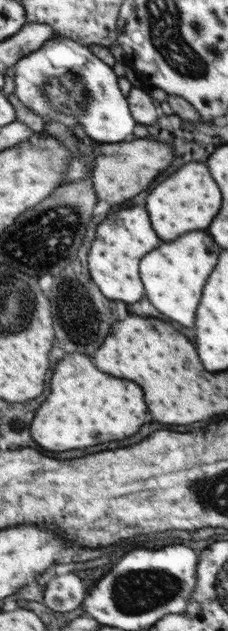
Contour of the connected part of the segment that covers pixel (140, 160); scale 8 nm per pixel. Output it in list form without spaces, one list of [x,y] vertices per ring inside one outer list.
[[[82,124],[74,125],[74,135],[81,141],[83,148],[95,154],[95,167],[91,179],[97,194],[97,200],[106,200],[112,208],[134,198],[150,186],[150,182],[170,166],[174,160],[173,146],[160,142],[156,138],[133,138],[117,143],[96,143],[92,141]]]

